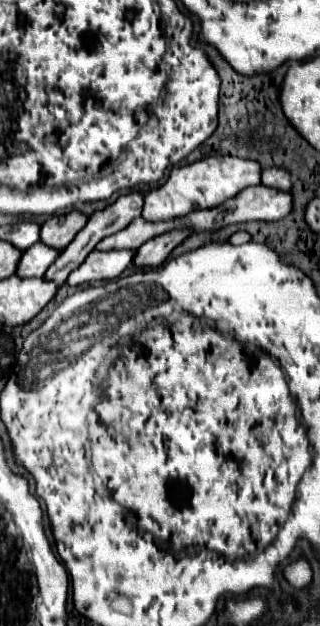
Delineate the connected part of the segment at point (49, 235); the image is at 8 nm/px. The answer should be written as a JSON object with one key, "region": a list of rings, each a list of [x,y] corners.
{"region":[[[71,211],[69,215],[51,217],[47,223],[41,225],[39,239],[43,245],[61,251],[63,247],[69,245],[69,241],[73,241],[73,237],[85,227],[85,223],[87,223],[87,217],[79,211]]]}

